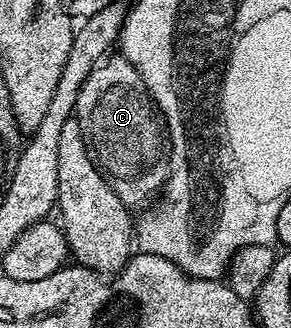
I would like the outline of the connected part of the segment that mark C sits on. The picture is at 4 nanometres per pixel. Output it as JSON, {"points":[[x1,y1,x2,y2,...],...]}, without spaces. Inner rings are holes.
{"points":[[120,55,106,56,87,75,87,79,79,91,75,116,79,121,79,126,82,127,83,143,86,144,87,149,92,154,98,169,110,182,130,181,133,184,127,186,126,189,123,187,117,189,119,199,128,207,134,207,134,205,148,206,165,188,167,122,162,117,161,112,157,110,153,96,149,94,149,89,143,83,137,68,126,57]]}

